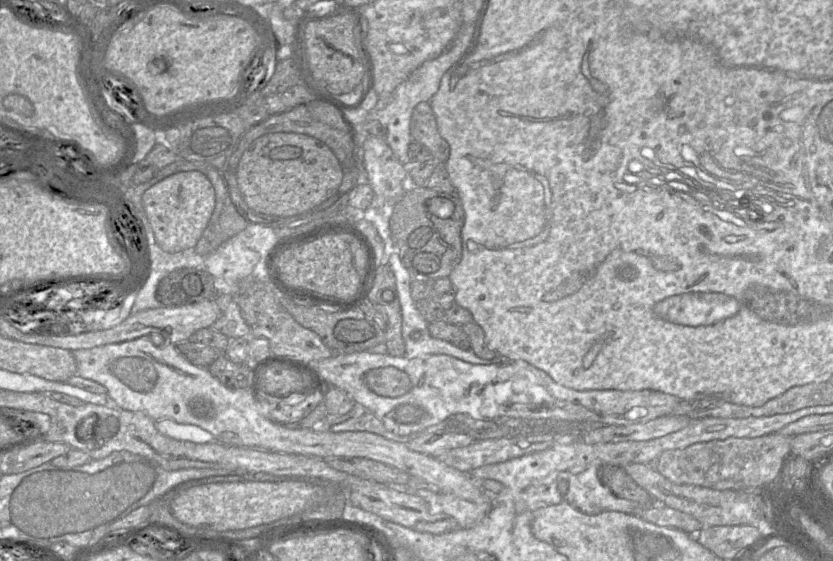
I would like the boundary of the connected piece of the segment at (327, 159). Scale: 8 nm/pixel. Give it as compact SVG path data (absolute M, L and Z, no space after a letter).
M293 132L268 133L254 140L240 158L236 180L240 198L253 211L291 217L306 212L337 193L343 168L320 140Z

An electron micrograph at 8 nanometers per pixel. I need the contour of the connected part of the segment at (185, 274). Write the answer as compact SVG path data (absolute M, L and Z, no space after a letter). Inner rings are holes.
M182 268L162 278L156 289L156 299L165 307L178 307L216 300L218 290L214 277L203 270Z

